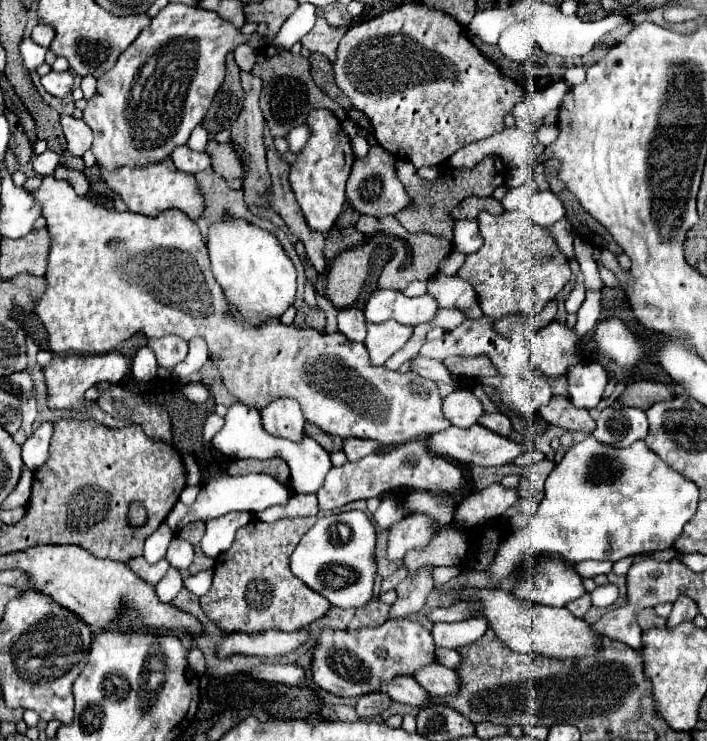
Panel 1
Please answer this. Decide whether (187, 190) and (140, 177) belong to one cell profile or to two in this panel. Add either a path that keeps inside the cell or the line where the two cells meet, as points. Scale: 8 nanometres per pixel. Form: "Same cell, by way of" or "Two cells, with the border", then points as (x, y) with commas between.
Same cell, by way of (145, 194)

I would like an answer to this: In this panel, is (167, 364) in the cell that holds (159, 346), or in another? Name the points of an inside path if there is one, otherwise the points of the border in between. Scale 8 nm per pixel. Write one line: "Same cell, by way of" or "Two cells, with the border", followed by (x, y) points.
Same cell, by way of (164, 355)

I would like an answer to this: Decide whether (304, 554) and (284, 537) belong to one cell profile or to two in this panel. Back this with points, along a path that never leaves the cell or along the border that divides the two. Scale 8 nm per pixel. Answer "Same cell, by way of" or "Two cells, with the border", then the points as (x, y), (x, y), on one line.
Two cells, with the border (317, 516), (314, 526), (304, 534), (300, 543), (292, 552), (289, 565), (292, 574), (296, 578), (299, 578), (314, 592), (318, 592)

